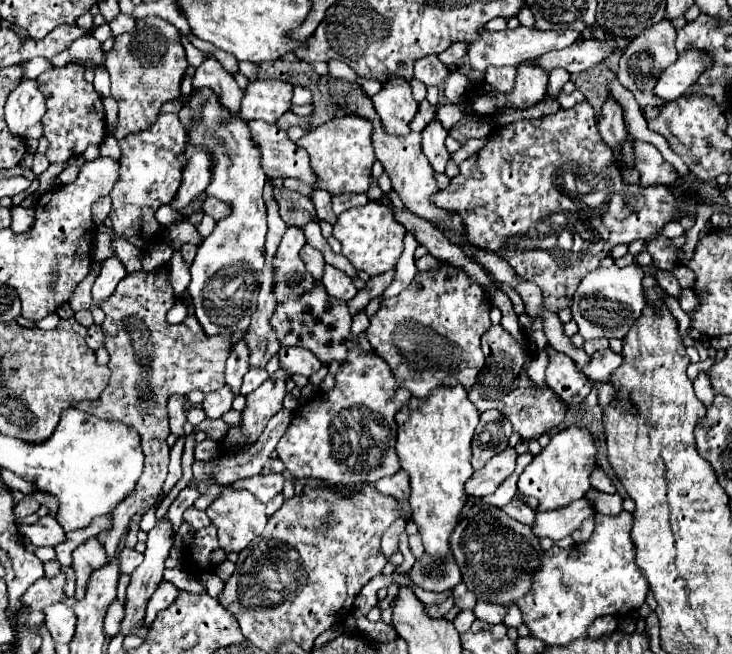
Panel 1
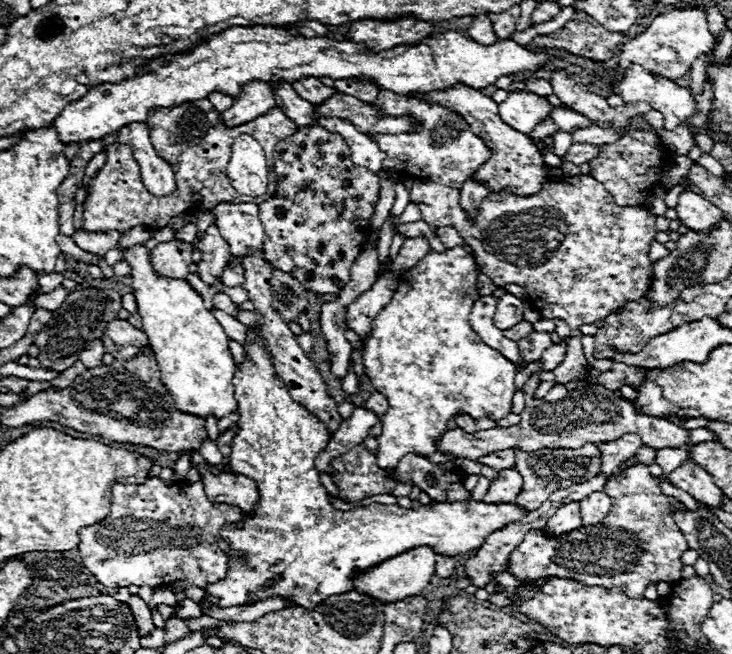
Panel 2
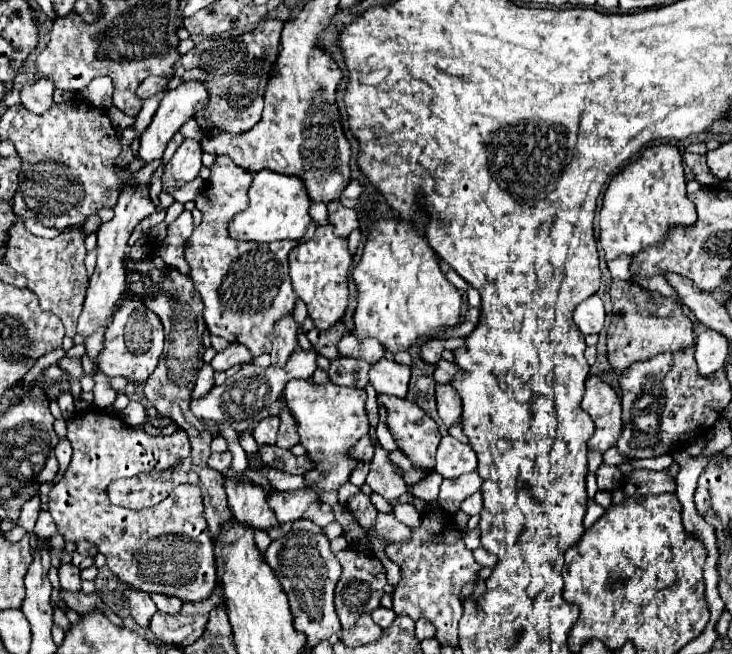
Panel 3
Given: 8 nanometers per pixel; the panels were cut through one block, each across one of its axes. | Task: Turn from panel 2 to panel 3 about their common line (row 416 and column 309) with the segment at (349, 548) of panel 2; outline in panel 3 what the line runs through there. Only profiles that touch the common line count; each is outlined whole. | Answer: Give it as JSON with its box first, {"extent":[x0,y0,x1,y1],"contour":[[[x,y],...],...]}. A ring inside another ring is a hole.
{"extent":[290,224,352,330],"contour":[[[322,224],[316,228],[310,240],[304,240],[290,252],[290,278],[294,294],[306,304],[308,316],[314,320],[316,328],[326,330],[336,324],[346,310],[348,304],[348,268],[352,264],[352,256],[348,252],[348,242],[344,238],[336,238],[330,224]]]}

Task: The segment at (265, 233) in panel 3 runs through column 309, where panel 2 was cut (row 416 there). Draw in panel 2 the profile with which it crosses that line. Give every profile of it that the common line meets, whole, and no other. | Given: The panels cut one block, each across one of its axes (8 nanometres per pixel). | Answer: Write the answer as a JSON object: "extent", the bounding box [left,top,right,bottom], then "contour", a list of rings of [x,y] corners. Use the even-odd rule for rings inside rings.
{"extent":[126,246,238,418],"contour":[[[134,246],[126,252],[126,262],[132,268],[132,288],[138,302],[138,314],[142,316],[142,324],[146,330],[146,336],[150,340],[150,346],[156,354],[156,362],[160,366],[162,374],[162,386],[170,392],[170,396],[176,402],[176,408],[184,414],[194,414],[198,418],[224,418],[232,412],[236,412],[238,404],[234,398],[234,372],[236,364],[228,348],[228,336],[218,324],[218,320],[212,316],[212,312],[206,308],[204,300],[186,280],[172,280],[172,278],[158,278],[152,272],[152,264],[148,260],[148,248],[146,246]]]}

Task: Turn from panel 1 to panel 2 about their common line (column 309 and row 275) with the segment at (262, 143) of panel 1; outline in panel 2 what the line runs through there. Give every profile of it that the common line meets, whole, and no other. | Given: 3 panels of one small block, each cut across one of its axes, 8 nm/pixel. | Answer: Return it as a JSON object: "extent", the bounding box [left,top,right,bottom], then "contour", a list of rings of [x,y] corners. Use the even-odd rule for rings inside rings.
{"extent":[150,240,192,278],"contour":[[[178,240],[162,242],[154,250],[150,250],[150,262],[158,276],[164,278],[184,278],[188,274],[188,264],[192,256],[192,248]]]}

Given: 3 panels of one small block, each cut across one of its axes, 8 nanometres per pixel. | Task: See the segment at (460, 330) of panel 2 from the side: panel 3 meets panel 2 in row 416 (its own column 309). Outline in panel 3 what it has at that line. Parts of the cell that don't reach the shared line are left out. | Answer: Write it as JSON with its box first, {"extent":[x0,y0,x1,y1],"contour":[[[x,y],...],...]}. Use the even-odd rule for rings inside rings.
{"extent":[270,380,368,522],"contour":[[[294,380],[284,386],[284,398],[296,416],[300,444],[306,446],[310,458],[318,464],[318,468],[306,472],[304,478],[318,490],[338,490],[350,480],[350,470],[356,466],[356,460],[350,460],[346,452],[368,432],[368,418],[364,412],[366,392],[332,382],[312,384],[310,380]],[[310,490],[310,494],[306,498],[298,498],[298,496],[280,496],[280,492],[272,492],[270,494],[270,506],[276,512],[278,522],[294,522],[300,520],[304,510],[312,504],[318,502],[318,496]]]}

